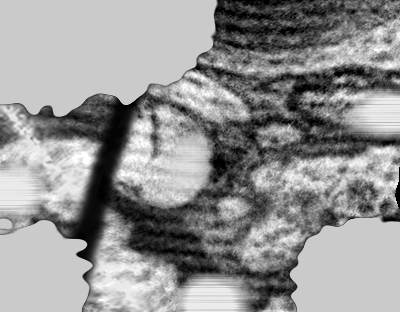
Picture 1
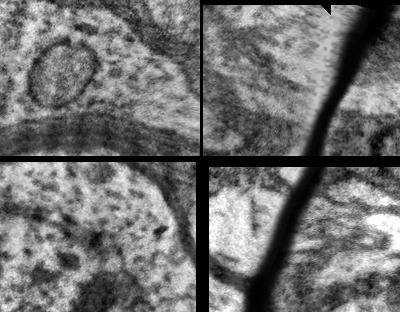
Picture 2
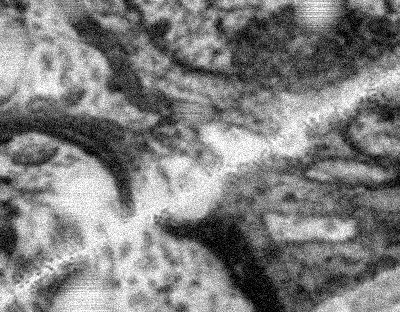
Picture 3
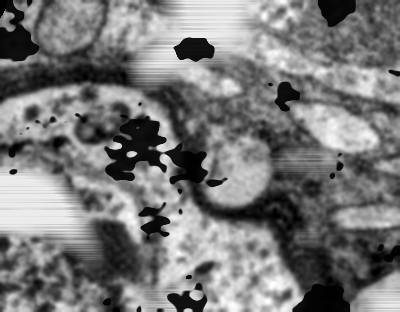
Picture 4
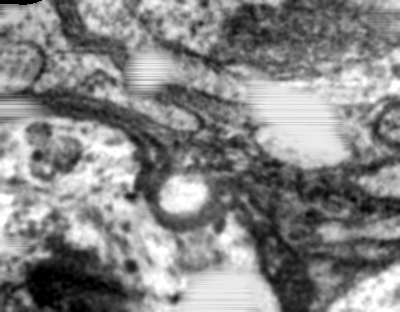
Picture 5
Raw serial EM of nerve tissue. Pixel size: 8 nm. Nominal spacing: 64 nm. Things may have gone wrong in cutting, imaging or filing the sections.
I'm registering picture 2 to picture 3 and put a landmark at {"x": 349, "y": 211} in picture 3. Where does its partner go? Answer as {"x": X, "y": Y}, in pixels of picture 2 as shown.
{"x": 376, "y": 230}

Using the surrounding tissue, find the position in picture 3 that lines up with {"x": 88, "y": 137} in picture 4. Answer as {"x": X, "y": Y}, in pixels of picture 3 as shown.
{"x": 21, "y": 163}

